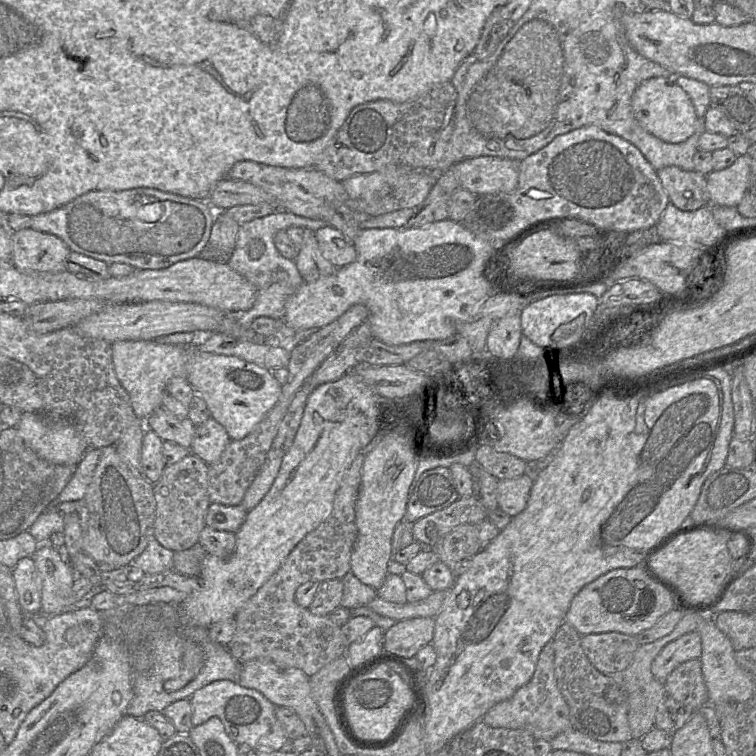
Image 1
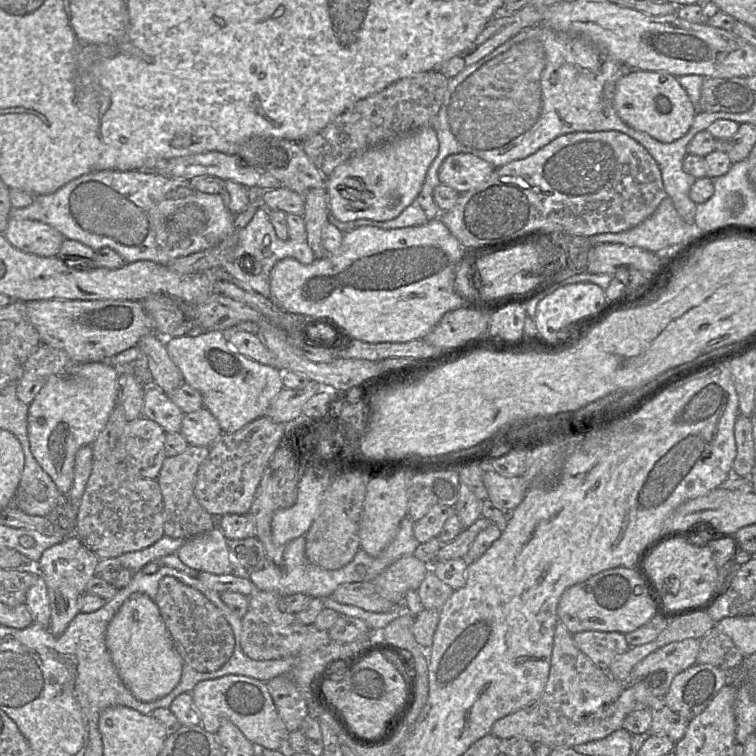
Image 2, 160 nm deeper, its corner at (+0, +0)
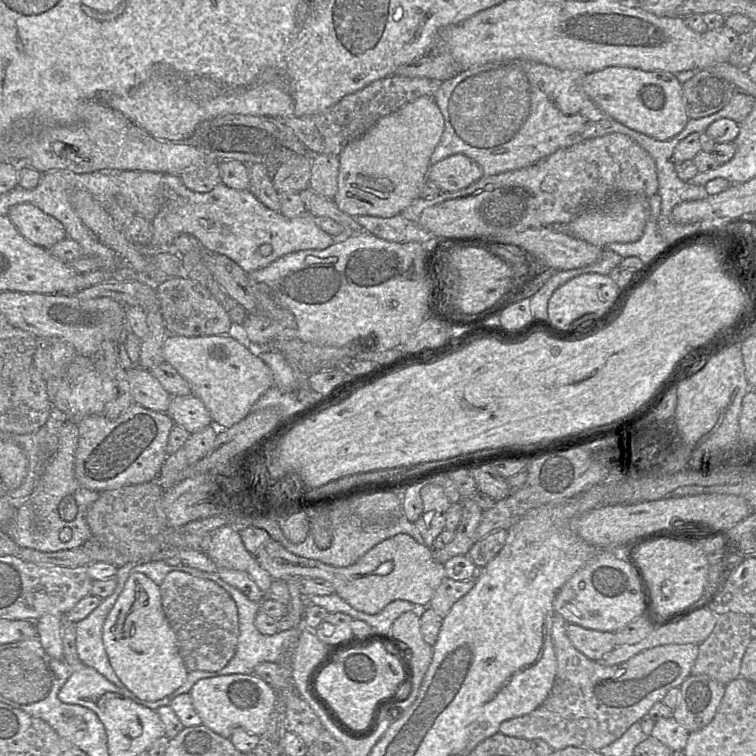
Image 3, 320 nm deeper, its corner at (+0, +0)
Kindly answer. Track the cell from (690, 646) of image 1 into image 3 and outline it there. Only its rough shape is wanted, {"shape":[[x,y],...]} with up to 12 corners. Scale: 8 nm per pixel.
{"shape":[[554,613],[549,696],[499,733],[598,751],[691,675],[697,644],[587,658]]}

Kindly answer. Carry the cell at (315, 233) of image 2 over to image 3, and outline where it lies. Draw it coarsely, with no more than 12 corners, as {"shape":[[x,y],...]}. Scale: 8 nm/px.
{"shape":[[314,155],[309,188],[333,199],[339,155]]}

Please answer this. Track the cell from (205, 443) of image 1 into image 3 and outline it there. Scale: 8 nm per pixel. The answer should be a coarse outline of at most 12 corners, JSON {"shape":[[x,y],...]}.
{"shape":[[194,394],[172,396],[167,413],[190,434],[213,424]]}

